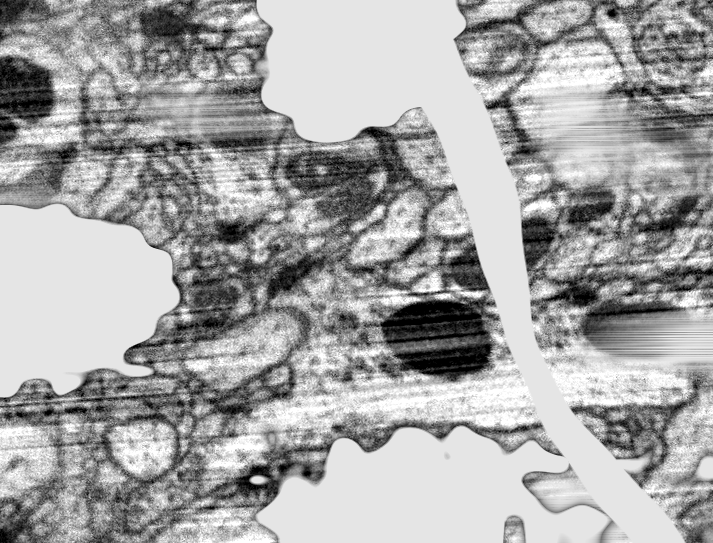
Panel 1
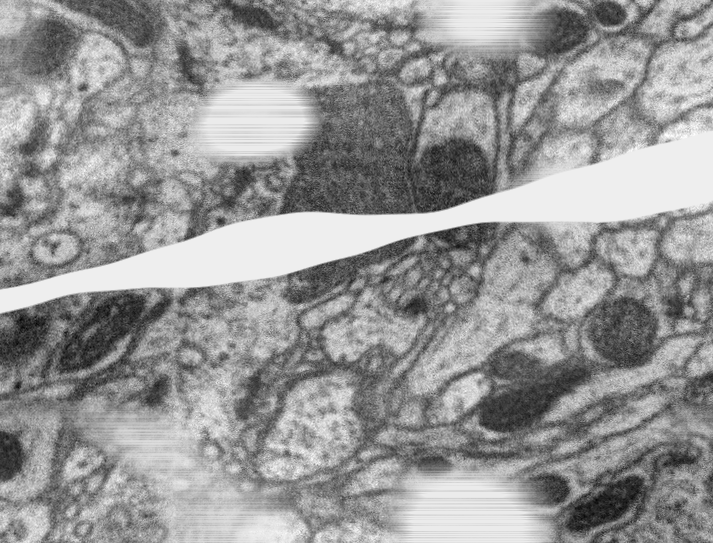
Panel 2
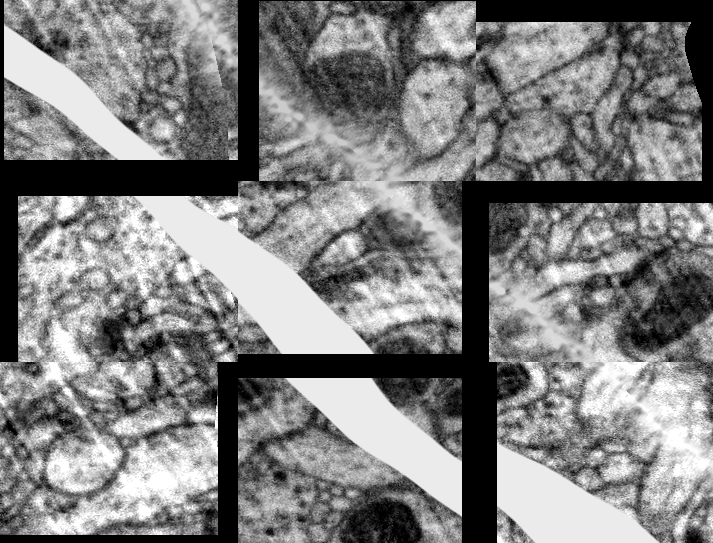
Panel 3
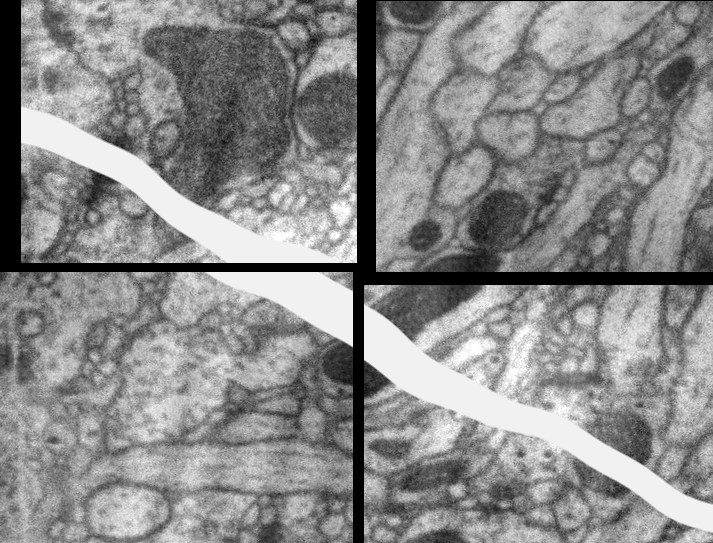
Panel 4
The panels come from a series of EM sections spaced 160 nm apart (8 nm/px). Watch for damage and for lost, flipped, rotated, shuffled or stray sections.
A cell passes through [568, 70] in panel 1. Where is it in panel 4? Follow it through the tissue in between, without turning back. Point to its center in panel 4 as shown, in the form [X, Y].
[613, 5]

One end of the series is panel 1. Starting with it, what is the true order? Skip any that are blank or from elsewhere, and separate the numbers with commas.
1, 3, 2, 4

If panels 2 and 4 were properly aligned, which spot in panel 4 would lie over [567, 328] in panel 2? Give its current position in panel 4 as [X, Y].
[440, 234]

